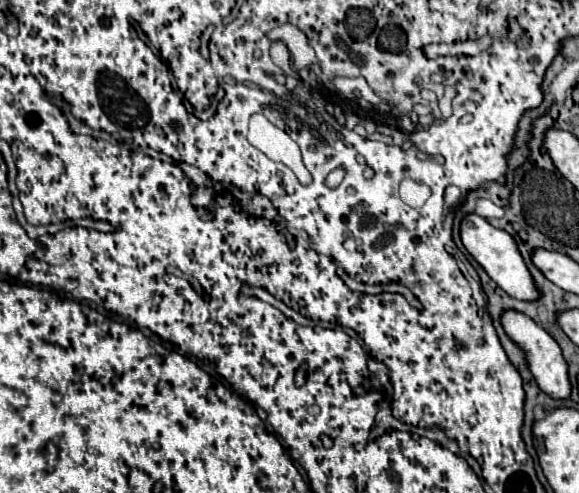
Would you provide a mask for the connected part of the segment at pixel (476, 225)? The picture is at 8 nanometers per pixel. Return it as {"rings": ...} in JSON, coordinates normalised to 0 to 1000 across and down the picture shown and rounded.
{"rings":[[[810,434],[796,450],[796,487],[800,487],[803,503],[810,507],[810,515],[838,544],[838,552],[848,560],[848,568],[855,568],[879,600],[886,600],[893,609],[907,609],[907,613],[924,613],[934,604],[934,588],[924,580],[924,568],[883,475],[848,458],[838,442],[831,442],[824,434]]]}

